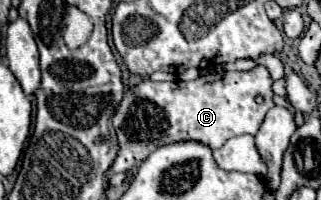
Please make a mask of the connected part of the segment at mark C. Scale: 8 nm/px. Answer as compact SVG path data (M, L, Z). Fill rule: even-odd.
M257 65L251 71L225 71L225 77L219 75L201 75L195 81L171 81L171 83L155 83L151 79L145 79L143 83L131 87L125 95L123 101L119 103L115 115L113 115L113 127L117 133L119 141L119 153L113 161L113 165L107 171L107 179L113 177L119 171L129 171L141 161L149 157L157 147L169 145L169 143L181 143L181 141L199 141L211 149L221 147L229 137L235 135L255 135L263 123L265 113L273 107L273 91L271 91L271 77L269 71L261 65ZM255 95L263 95L265 103L259 105L255 103Z

